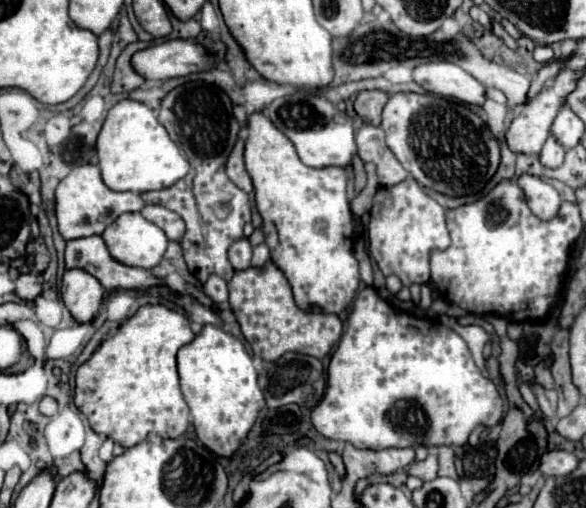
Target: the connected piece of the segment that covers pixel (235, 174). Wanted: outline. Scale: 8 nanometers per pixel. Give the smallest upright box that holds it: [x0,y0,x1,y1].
[226,139,252,193]

